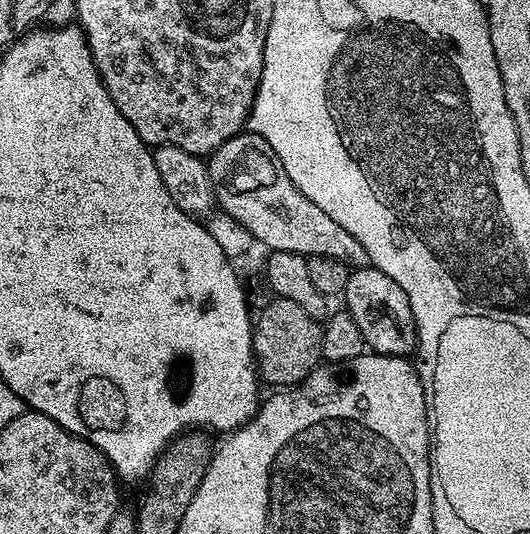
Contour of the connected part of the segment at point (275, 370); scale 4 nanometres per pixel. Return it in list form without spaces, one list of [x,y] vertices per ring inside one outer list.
[[[289,300],[272,301],[255,317],[252,330],[252,352],[256,355],[256,371],[265,385],[295,386],[304,381],[322,360],[321,321],[310,318],[302,306]]]

